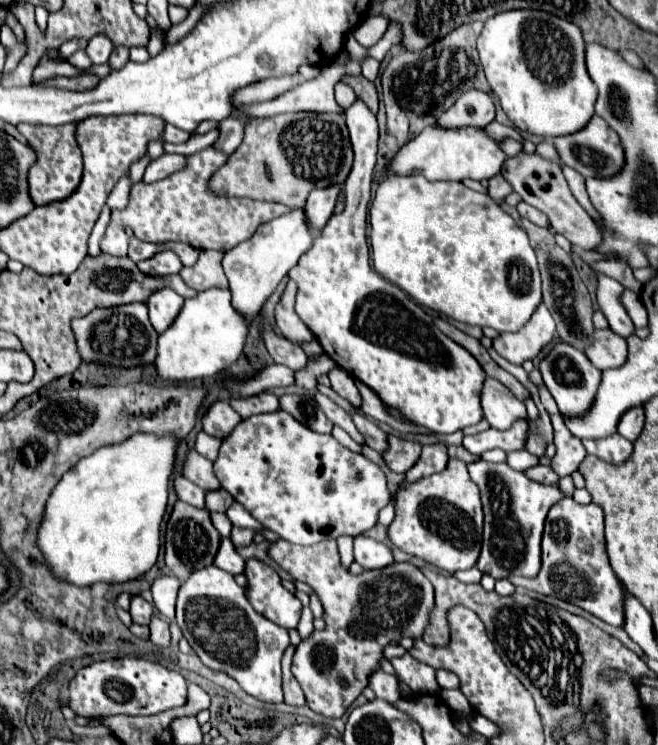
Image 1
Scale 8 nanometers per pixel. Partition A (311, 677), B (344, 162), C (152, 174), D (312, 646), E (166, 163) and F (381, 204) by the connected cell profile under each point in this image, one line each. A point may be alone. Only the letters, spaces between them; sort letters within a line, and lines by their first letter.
A D
B
C E
F

